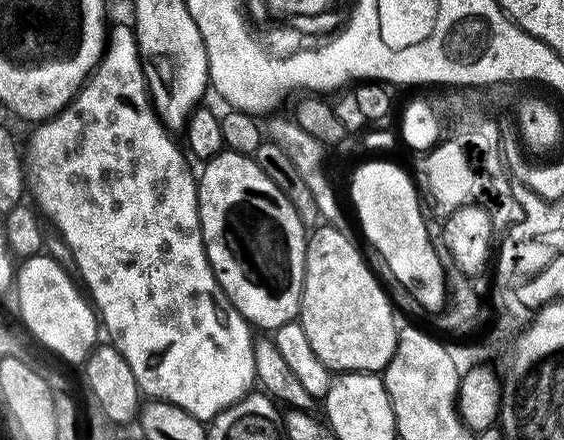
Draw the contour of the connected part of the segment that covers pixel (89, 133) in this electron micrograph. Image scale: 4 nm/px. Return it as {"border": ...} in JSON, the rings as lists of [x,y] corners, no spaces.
{"border":[[[127,23],[126,25],[120,24],[113,32],[111,30],[107,33],[104,55],[101,56],[100,63],[92,69],[88,79],[84,81],[83,88],[73,98],[72,103],[58,115],[37,123],[33,128],[36,129],[28,136],[28,148],[26,144],[26,155],[23,157],[27,191],[36,199],[34,204],[39,215],[47,223],[49,220],[60,231],[65,246],[72,251],[72,256],[76,259],[76,268],[80,271],[81,278],[84,279],[83,287],[98,313],[99,323],[105,333],[108,331],[107,339],[122,354],[122,358],[126,358],[130,370],[134,370],[134,378],[145,397],[165,400],[167,404],[173,404],[194,414],[194,418],[205,422],[212,421],[217,414],[226,410],[235,400],[241,400],[243,396],[247,396],[249,392],[253,391],[256,384],[254,329],[245,320],[244,315],[225,298],[224,291],[212,273],[200,229],[200,215],[196,201],[197,181],[194,179],[194,172],[188,169],[188,164],[184,161],[185,153],[182,151],[177,137],[165,128],[153,108],[147,82],[144,80],[143,66],[140,64],[136,35]]]}

